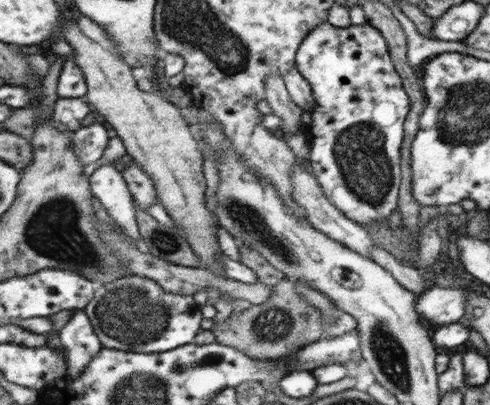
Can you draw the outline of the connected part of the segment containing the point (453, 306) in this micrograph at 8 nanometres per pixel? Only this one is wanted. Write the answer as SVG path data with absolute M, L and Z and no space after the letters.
M432 286L417 295L414 309L420 319L428 320L435 326L452 324L464 319L466 297L470 297L470 288L468 290L460 290Z

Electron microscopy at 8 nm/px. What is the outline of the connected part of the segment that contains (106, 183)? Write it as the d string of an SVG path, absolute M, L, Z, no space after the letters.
M114 164L101 165L91 176L91 186L94 198L113 221L128 237L136 239L141 244L142 238L134 209L135 201L123 173L118 172Z

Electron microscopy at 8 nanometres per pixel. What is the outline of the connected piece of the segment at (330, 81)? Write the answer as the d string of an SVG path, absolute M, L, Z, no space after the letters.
M328 22L312 28L295 56L295 68L310 83L316 108L312 123L304 129L310 143L309 164L324 197L349 220L360 224L382 223L398 207L401 186L403 126L409 111L409 96L395 71L387 42L380 30L367 22L336 28Z

